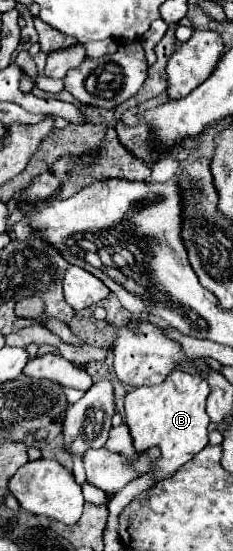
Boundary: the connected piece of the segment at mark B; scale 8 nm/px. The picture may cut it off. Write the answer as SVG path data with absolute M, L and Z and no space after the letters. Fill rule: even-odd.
M190 358L190 364L200 370L202 376L176 368L164 378L164 382L156 386L140 386L126 394L126 424L134 440L134 448L138 452L148 450L150 446L158 446L162 450L162 458L152 468L158 480L174 474L182 464L192 460L192 456L208 446L210 418L206 414L206 400L210 388L204 374L210 372L210 364L208 358Z

